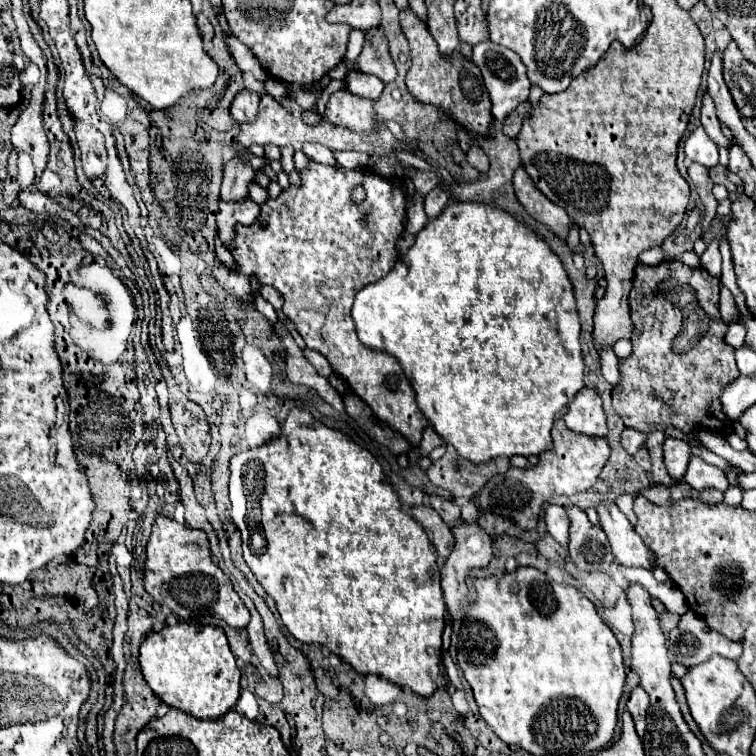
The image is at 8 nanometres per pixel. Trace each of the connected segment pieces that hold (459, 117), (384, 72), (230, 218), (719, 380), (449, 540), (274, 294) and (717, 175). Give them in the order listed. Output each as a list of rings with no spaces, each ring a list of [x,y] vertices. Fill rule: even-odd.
[[[410,9],[400,13],[400,25],[412,49],[412,67],[406,75],[406,87],[412,93],[412,97],[420,103],[436,105],[458,125],[462,125],[468,133],[476,133],[486,139],[494,117],[490,113],[490,97],[484,87],[480,69],[472,61],[464,59],[460,53],[454,53],[452,57],[442,57],[436,47],[436,41],[428,33],[426,23],[416,19],[416,15]]]
[[[382,27],[364,31],[364,47],[356,59],[360,73],[372,73],[380,81],[390,83],[396,79],[396,67],[388,51],[388,39]]]
[[[246,199],[242,203],[224,203],[220,201],[220,211],[216,215],[218,219],[218,235],[224,247],[232,247],[232,229],[234,225],[252,225],[256,217],[260,215],[260,205]]]
[[[664,261],[662,265],[656,265],[656,267],[648,267],[648,265],[636,267],[632,311],[648,309],[648,313],[642,313],[648,317],[648,331],[644,335],[632,337],[632,347],[634,347],[632,357],[620,363],[620,375],[622,375],[620,389],[612,391],[612,407],[622,417],[626,427],[632,427],[642,433],[666,431],[667,428],[674,427],[684,434],[689,434],[696,425],[700,425],[702,429],[716,431],[716,433],[730,431],[728,429],[730,421],[720,409],[720,393],[740,373],[736,369],[734,349],[724,343],[724,335],[728,327],[720,319],[718,297],[720,297],[718,279],[710,277],[708,271],[702,267],[692,269],[684,265],[682,261]],[[644,293],[654,293],[654,299],[652,301],[644,299]],[[690,317],[694,317],[694,341],[688,341],[686,349],[676,353],[674,339],[680,335],[680,331],[684,329]]]
[[[418,505],[418,507],[412,507],[412,517],[424,527],[424,531],[428,533],[436,553],[440,559],[446,559],[452,551],[452,545],[454,545],[454,537],[448,529],[448,525],[442,521],[442,517],[428,505]]]
[[[262,285],[262,287],[260,287],[260,295],[262,295],[268,303],[272,303],[272,307],[274,307],[276,311],[282,309],[282,297],[280,297],[280,293],[278,293],[276,289]]]
[[[718,163],[716,167],[712,167],[712,169],[710,169],[710,177],[712,177],[712,181],[714,181],[714,183],[718,183],[718,185],[722,183],[730,193],[734,193],[734,191],[736,191],[736,185],[728,179],[728,169],[726,169],[726,167],[722,167],[720,163]]]

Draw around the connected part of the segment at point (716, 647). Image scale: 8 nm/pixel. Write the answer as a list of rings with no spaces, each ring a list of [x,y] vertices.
[[[692,611],[682,615],[676,629],[672,629],[668,637],[668,649],[672,655],[676,655],[676,663],[688,669],[708,661],[712,655],[726,655],[732,661],[738,661],[742,655],[740,643],[716,633],[702,617]]]

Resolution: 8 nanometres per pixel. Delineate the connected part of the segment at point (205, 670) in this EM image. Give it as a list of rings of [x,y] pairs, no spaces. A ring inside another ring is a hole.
[[[178,623],[146,637],[140,645],[140,669],[150,689],[168,707],[198,719],[218,719],[234,709],[240,695],[240,669],[220,627]]]

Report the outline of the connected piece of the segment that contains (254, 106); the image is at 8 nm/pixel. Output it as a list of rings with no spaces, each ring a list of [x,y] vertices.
[[[240,91],[236,95],[236,99],[232,101],[232,107],[230,107],[230,113],[234,117],[236,123],[244,125],[252,119],[256,119],[256,111],[258,111],[258,101],[260,101],[260,95],[258,93],[250,93],[250,91]]]

